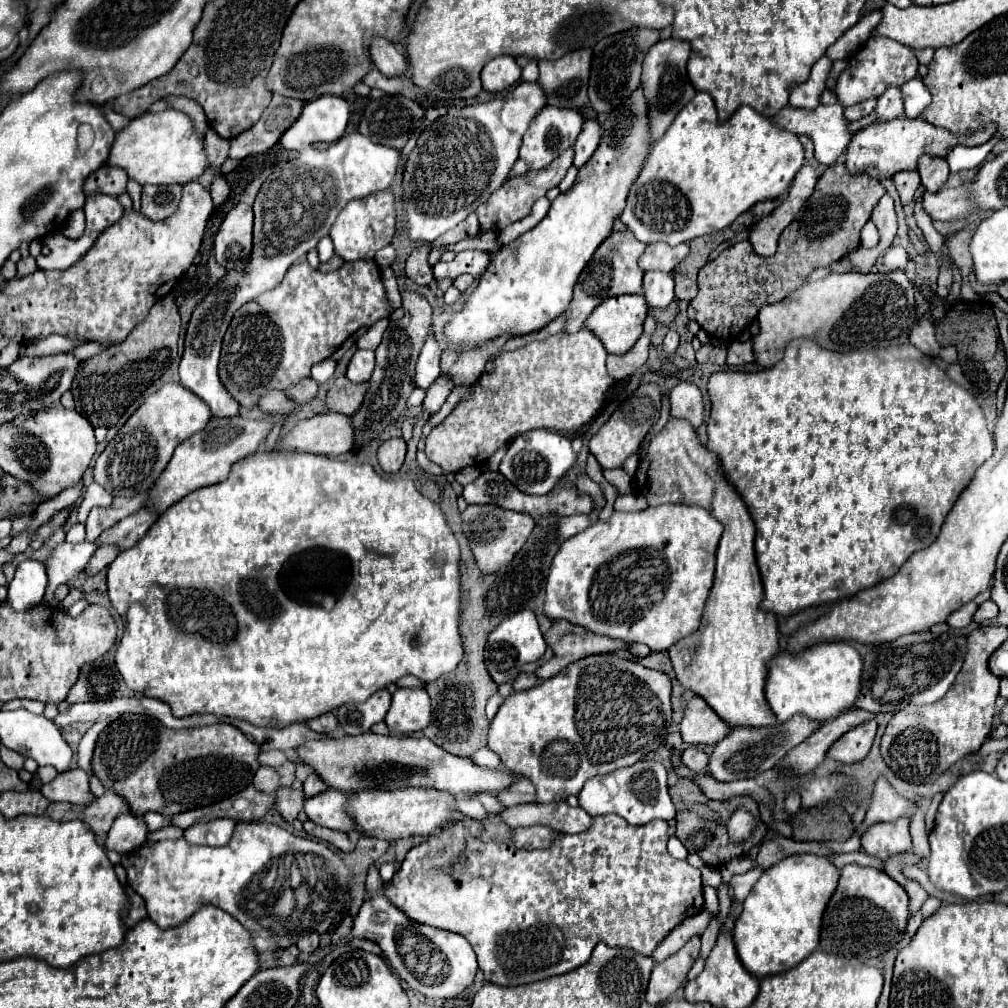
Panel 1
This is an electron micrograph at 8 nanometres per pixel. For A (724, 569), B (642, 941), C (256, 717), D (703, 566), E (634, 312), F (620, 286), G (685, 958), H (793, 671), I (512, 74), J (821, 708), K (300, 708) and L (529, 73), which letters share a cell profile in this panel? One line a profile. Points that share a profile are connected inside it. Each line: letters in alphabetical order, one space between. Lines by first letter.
A
B
C K
D
E
F
G
H J
I
L

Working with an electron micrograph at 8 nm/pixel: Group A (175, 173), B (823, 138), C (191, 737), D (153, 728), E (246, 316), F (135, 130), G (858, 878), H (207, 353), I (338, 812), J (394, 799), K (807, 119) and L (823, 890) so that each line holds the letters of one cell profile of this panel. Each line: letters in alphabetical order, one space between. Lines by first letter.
A F
B K
C D
E
G
H
I
J
L

